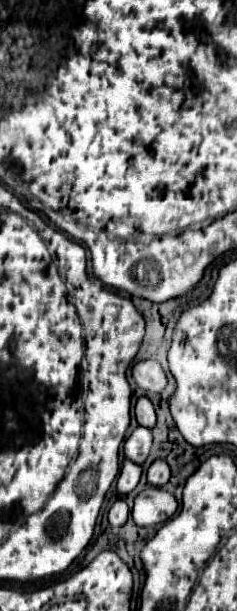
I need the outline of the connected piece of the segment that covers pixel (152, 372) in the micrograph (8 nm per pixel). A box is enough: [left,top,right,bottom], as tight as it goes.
[132,359,166,393]

